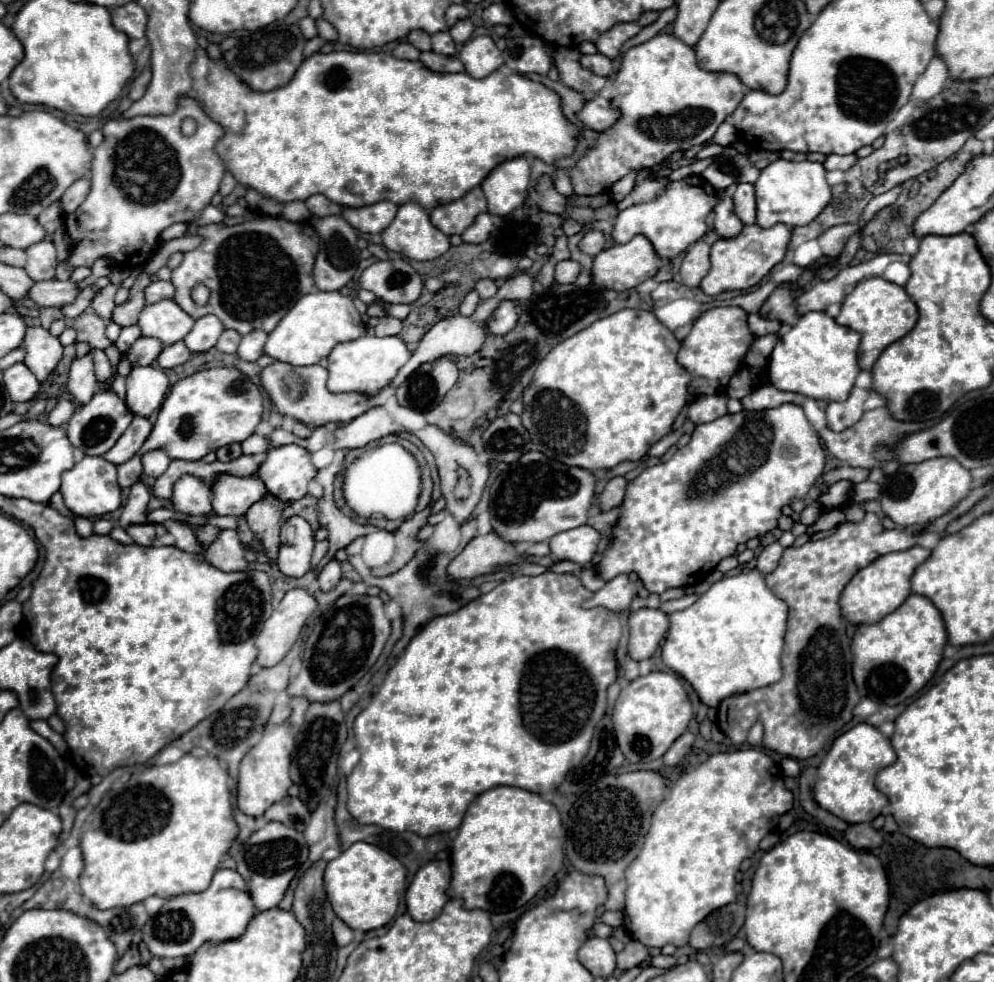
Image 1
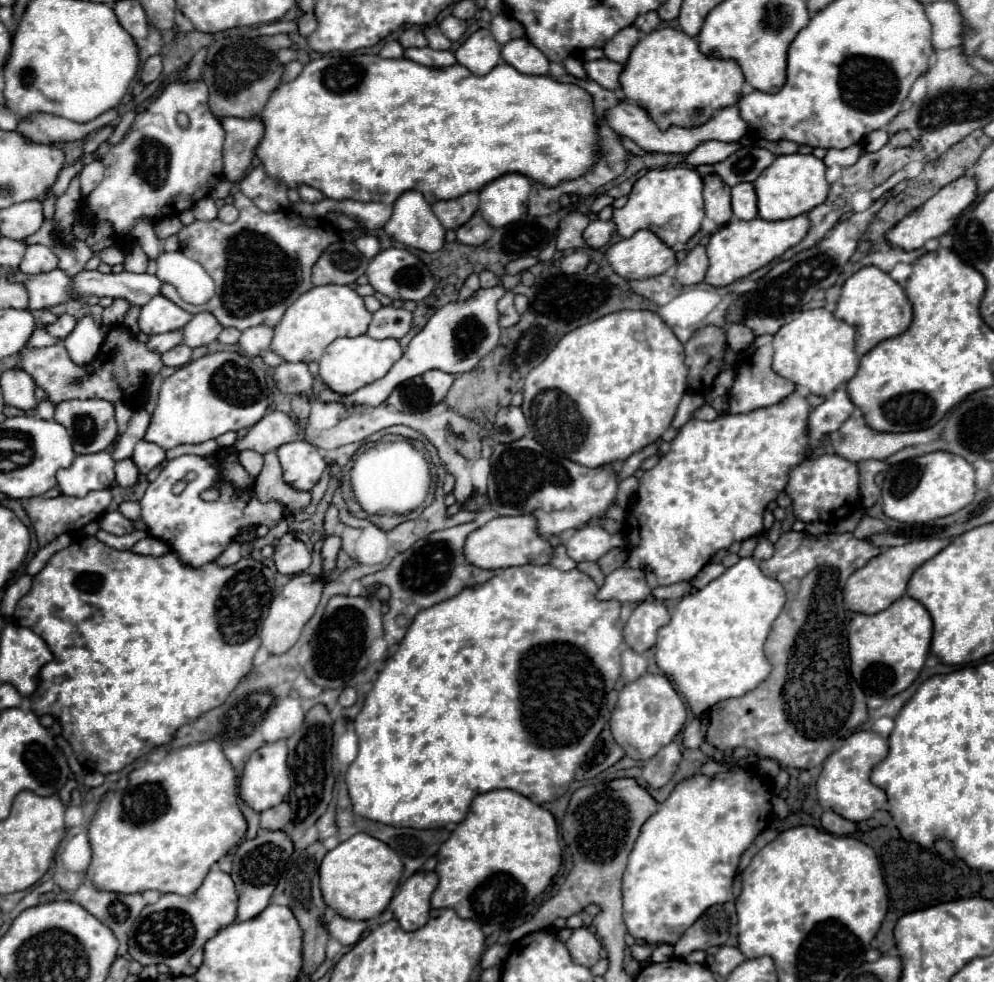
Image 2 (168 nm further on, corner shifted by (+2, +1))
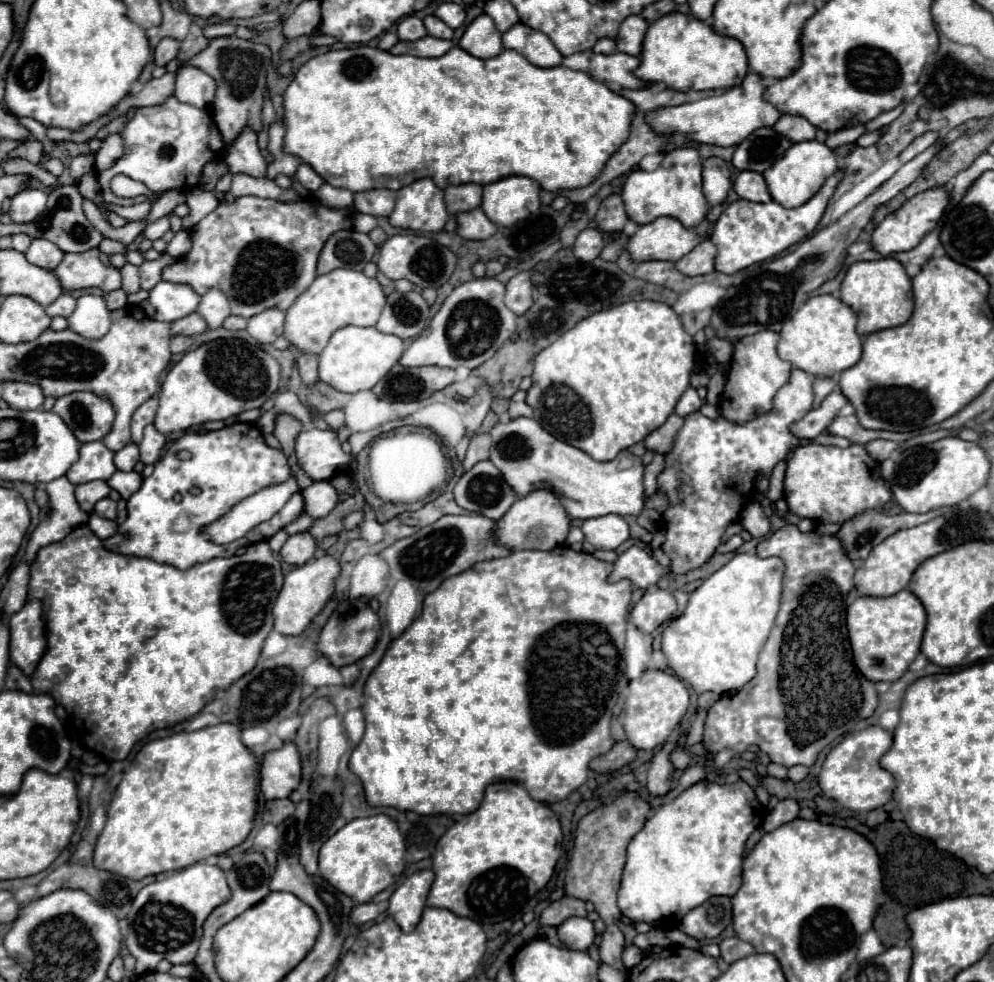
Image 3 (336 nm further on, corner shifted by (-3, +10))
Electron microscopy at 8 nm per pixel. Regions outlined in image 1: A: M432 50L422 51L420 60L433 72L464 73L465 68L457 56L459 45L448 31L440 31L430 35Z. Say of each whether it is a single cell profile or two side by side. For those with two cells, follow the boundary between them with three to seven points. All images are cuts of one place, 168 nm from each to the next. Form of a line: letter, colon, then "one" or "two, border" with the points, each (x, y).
A: two, border (432, 50), (446, 56), (456, 55)

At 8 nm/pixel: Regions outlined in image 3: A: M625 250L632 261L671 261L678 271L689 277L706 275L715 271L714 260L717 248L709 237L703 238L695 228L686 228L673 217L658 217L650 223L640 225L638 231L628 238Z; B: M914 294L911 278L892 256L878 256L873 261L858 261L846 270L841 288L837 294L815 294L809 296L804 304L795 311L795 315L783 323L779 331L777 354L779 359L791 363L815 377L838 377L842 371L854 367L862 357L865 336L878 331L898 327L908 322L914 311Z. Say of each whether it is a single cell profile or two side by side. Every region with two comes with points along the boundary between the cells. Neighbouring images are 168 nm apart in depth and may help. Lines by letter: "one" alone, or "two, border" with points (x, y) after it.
A: two, border (703, 239), (688, 252), (674, 262)
B: two, border (837, 293), (838, 297), (856, 316), (855, 330), (863, 337)

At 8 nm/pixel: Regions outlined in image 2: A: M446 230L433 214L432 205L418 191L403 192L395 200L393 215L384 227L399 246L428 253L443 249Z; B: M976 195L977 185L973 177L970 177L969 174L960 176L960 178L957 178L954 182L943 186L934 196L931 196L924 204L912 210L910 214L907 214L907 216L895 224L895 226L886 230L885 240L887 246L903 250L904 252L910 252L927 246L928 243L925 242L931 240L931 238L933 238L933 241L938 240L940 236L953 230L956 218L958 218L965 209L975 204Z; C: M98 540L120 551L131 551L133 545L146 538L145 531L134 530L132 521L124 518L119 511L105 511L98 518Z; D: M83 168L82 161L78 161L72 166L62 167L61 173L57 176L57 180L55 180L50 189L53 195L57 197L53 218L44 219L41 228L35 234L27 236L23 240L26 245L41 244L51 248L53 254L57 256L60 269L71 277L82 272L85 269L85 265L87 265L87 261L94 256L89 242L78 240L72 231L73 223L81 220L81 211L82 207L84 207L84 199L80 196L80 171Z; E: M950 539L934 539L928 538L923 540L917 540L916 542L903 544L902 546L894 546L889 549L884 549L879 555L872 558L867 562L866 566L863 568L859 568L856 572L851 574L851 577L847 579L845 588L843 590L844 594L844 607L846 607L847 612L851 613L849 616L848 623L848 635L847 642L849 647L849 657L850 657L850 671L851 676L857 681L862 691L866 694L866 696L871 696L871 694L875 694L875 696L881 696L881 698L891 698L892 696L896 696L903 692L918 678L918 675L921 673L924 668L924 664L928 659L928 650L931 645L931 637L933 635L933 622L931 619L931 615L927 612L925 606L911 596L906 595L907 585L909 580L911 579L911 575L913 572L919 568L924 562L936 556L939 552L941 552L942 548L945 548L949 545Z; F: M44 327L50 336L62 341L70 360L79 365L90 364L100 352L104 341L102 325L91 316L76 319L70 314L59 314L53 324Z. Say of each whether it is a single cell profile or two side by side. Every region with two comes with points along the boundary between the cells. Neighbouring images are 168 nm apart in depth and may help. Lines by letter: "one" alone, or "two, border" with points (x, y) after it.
A: one
B: one
C: two, border (100, 529), (117, 535), (134, 530)
D: two, border (79, 173), (70, 180), (64, 191), (57, 197)
E: two, border (905, 595), (875, 613), (854, 612), (851, 614)
F: two, border (77, 319), (72, 330), (61, 340)

